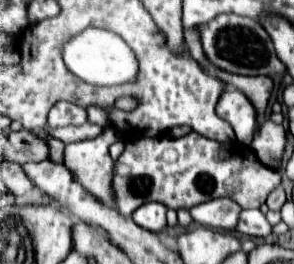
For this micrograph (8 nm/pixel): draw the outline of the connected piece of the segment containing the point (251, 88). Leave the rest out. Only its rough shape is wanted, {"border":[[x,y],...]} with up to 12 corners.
{"border":[[216,69],[216,77],[240,89],[258,111],[262,123],[272,79],[242,77]]}

